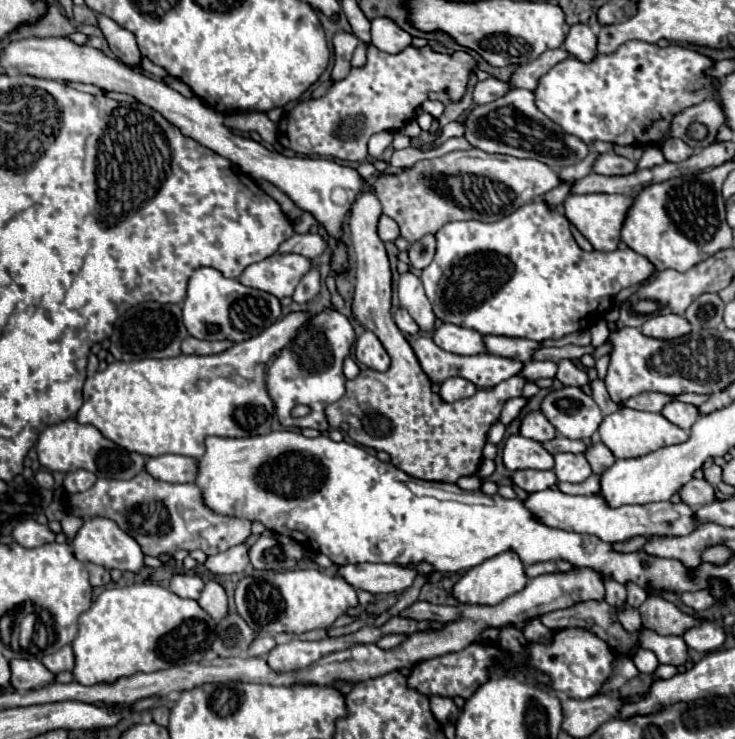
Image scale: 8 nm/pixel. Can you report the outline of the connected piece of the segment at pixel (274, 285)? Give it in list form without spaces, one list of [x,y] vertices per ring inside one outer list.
[[[274,254],[256,264],[250,264],[242,272],[240,282],[250,288],[258,288],[270,292],[272,296],[284,298],[292,296],[300,278],[312,268],[314,262],[302,254]]]

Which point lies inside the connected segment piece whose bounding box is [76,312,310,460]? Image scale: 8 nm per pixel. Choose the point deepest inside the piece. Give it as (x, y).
(153, 407)

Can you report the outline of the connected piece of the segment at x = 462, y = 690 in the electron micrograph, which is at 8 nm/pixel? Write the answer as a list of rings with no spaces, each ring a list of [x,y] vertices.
[[[474,642],[460,652],[452,652],[446,656],[432,658],[432,660],[422,660],[420,664],[416,664],[412,668],[412,674],[408,676],[408,684],[426,696],[440,694],[440,696],[448,696],[448,698],[454,698],[454,696],[470,698],[474,694],[474,690],[488,680],[486,668],[490,664],[490,658],[494,658],[494,656],[502,656],[502,652],[496,650],[494,646]]]

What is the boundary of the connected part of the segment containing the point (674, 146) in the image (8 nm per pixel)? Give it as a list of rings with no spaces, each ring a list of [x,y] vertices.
[[[672,138],[662,144],[662,154],[668,162],[684,162],[694,154],[694,150],[680,138]]]

